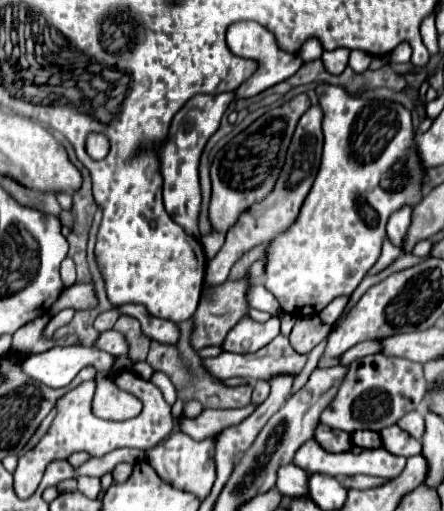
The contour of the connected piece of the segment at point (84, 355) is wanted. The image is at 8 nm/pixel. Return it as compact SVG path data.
M82 345L54 347L50 351L32 355L24 363L24 373L58 389L68 385L86 365L96 367L96 371L112 371L114 359L106 351Z

